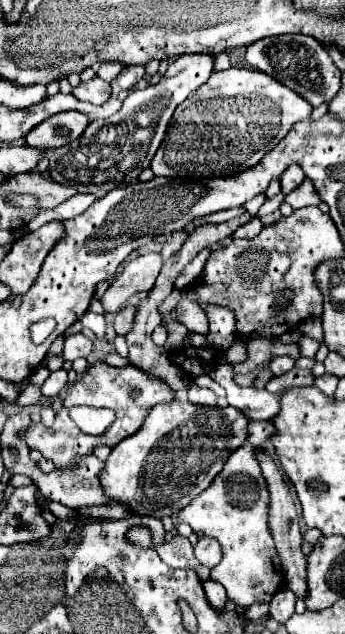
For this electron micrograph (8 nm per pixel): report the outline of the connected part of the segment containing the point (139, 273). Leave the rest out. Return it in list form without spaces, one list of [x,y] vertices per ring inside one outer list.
[[[159,252],[141,254],[127,262],[123,272],[111,282],[107,292],[101,298],[101,304],[105,312],[119,312],[125,302],[141,292],[149,292],[153,288],[153,282],[163,266],[163,256]]]

